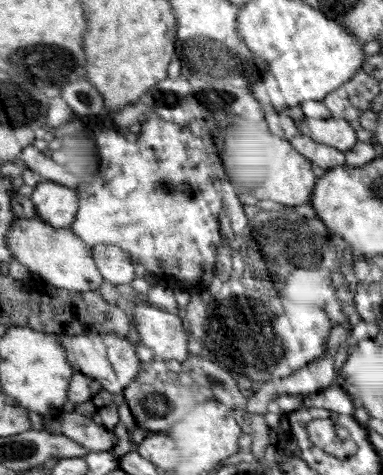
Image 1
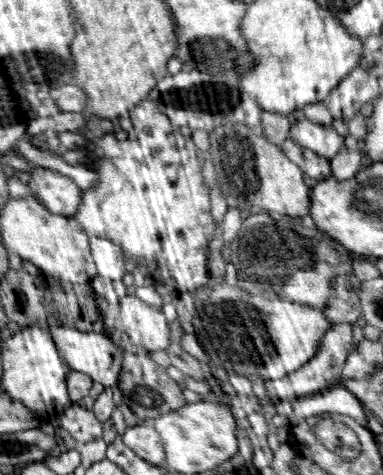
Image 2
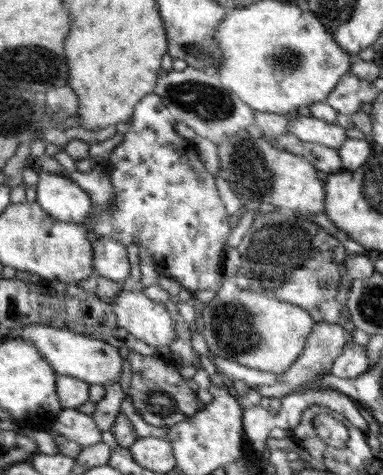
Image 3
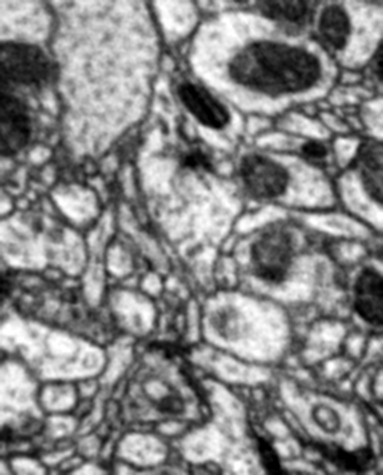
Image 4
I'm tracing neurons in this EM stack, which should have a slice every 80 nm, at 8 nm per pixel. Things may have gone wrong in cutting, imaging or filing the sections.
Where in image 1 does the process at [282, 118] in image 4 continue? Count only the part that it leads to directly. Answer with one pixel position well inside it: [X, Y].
[338, 133]

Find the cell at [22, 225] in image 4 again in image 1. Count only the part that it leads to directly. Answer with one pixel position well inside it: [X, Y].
[56, 255]

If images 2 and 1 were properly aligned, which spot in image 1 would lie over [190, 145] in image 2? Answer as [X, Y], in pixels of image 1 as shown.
[193, 145]

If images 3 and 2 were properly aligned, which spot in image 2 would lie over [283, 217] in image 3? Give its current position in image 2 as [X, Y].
[274, 222]

